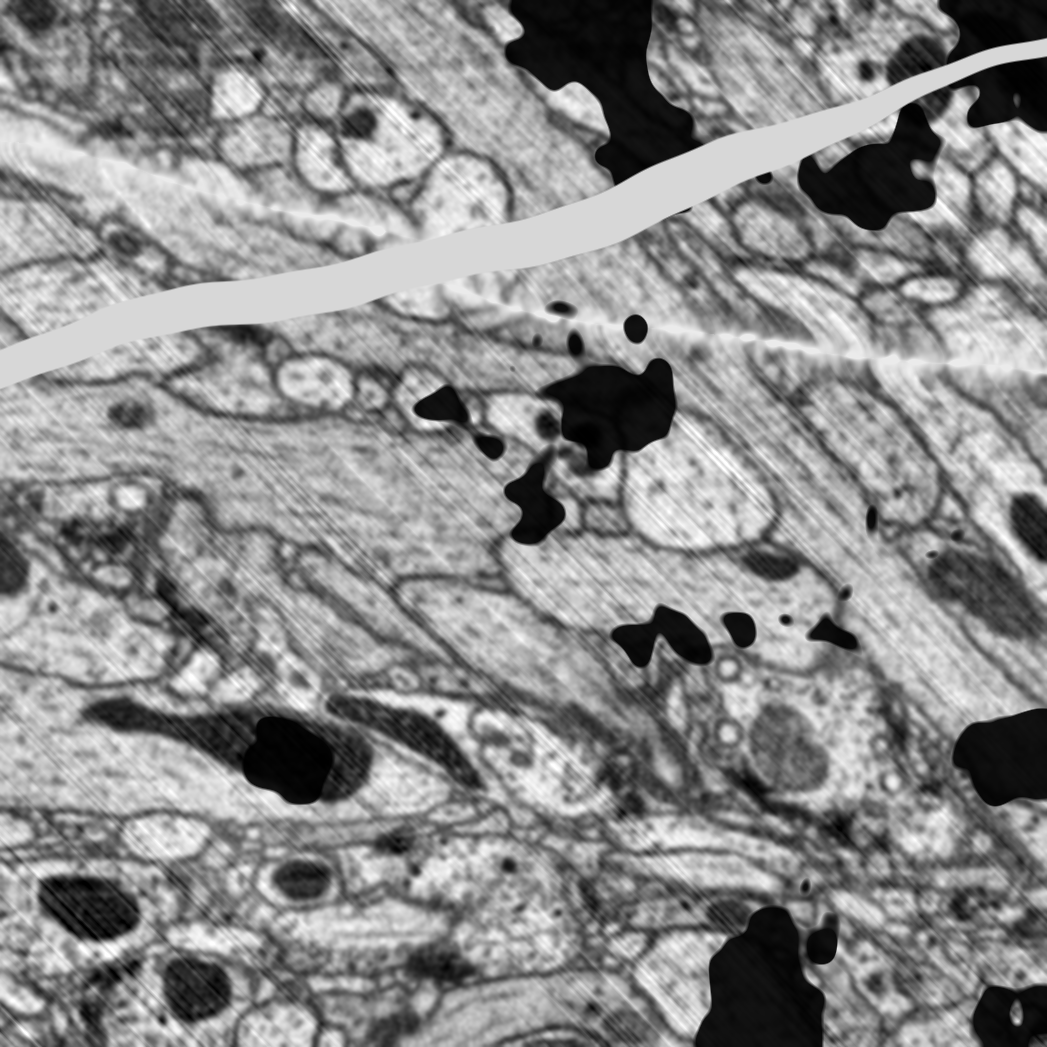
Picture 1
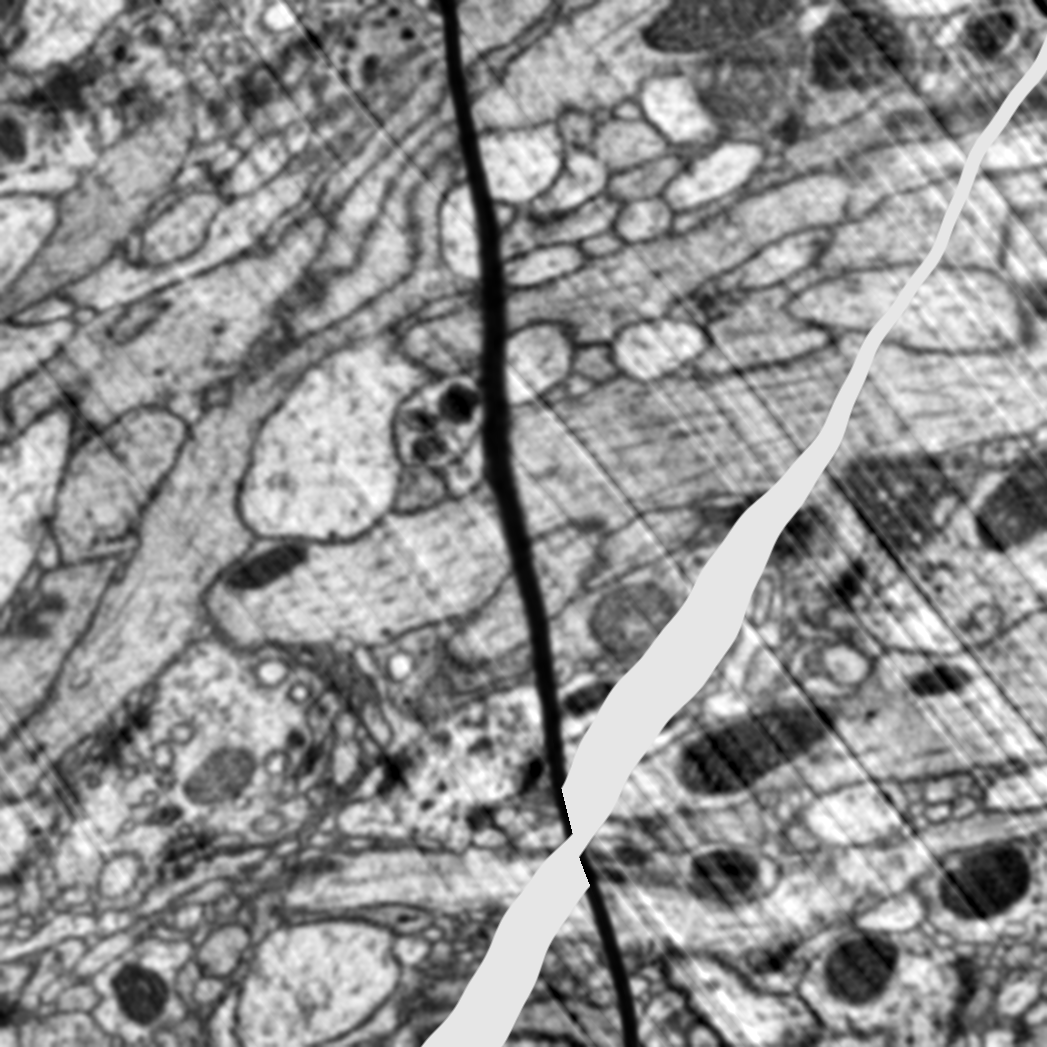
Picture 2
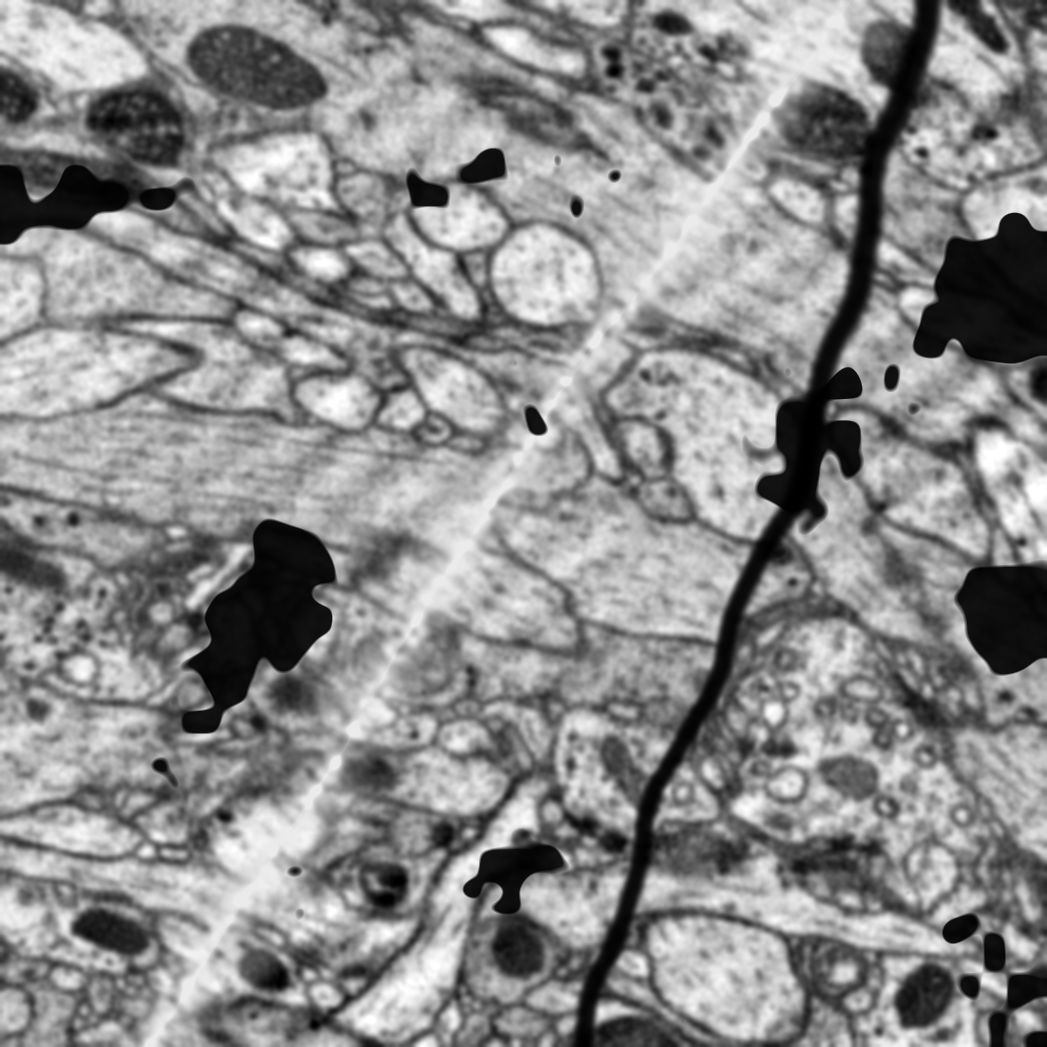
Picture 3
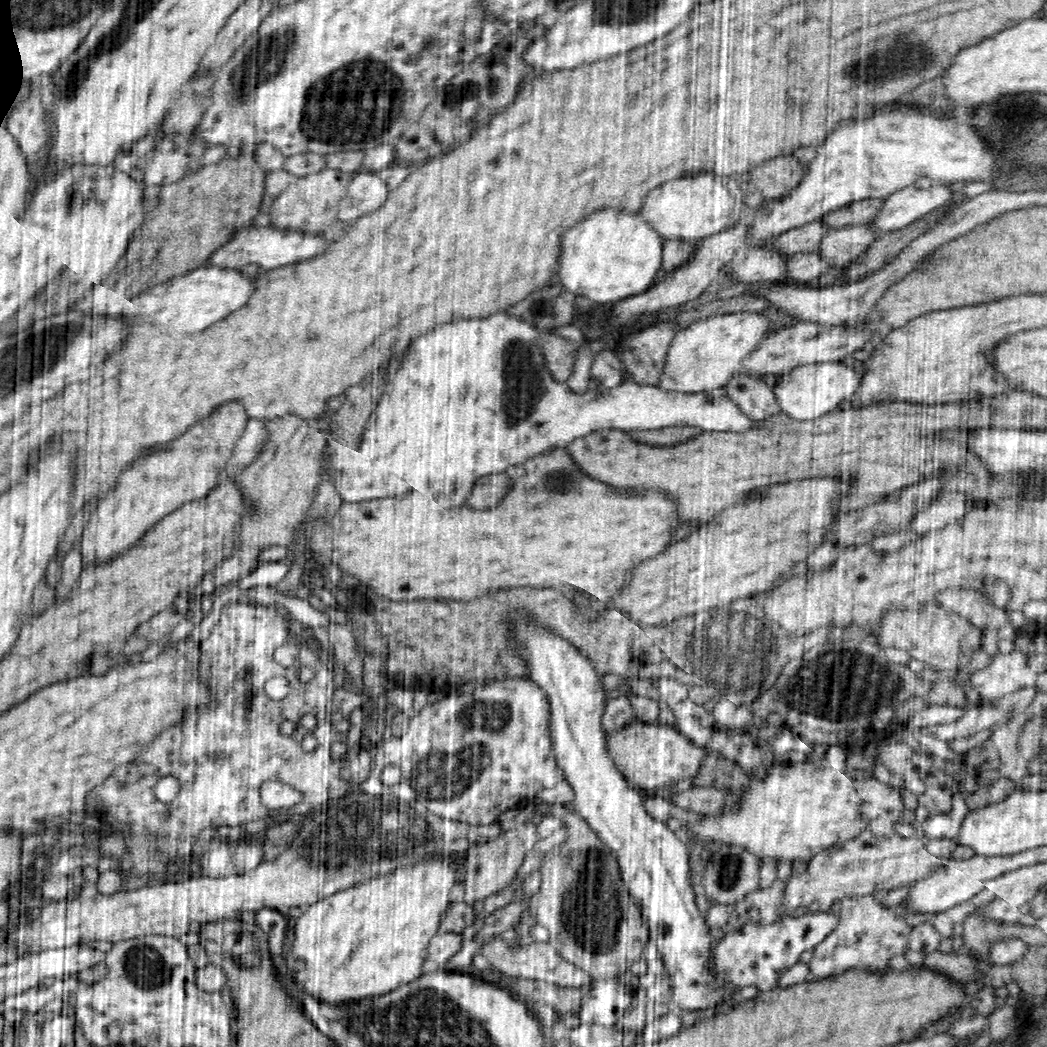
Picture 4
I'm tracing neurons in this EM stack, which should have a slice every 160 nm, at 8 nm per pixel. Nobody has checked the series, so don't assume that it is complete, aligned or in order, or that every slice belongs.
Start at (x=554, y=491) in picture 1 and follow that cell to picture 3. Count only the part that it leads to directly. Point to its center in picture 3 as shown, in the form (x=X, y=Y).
(x=578, y=414)

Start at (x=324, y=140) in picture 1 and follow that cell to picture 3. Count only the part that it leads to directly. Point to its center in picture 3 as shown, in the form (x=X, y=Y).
(x=439, y=270)

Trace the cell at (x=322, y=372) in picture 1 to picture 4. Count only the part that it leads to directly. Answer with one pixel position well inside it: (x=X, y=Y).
(x=810, y=390)

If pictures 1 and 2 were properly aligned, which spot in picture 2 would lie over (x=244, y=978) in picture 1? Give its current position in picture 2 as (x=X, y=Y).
(x=812, y=970)

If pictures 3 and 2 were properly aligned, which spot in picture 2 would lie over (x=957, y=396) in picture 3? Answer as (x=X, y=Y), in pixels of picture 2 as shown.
(x=57, y=416)

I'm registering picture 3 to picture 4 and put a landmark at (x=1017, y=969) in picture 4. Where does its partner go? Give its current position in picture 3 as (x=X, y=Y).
(x=69, y=996)

